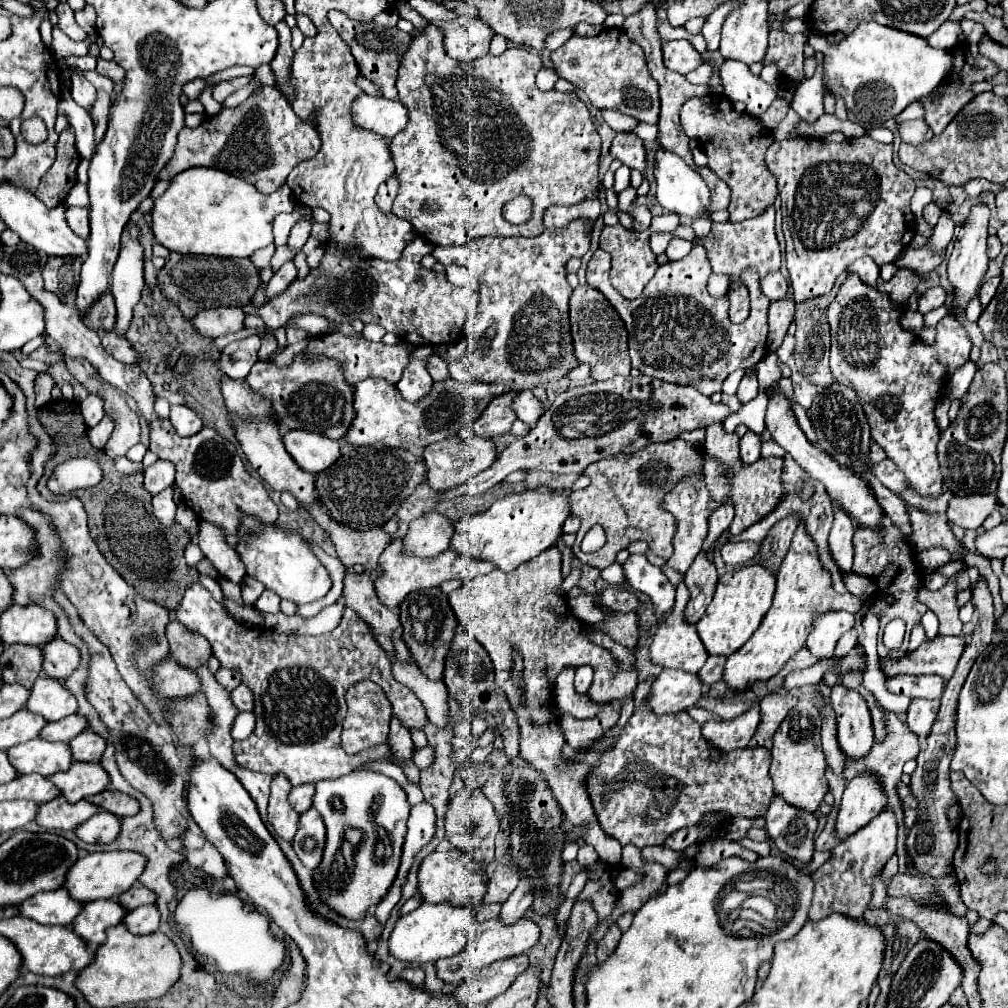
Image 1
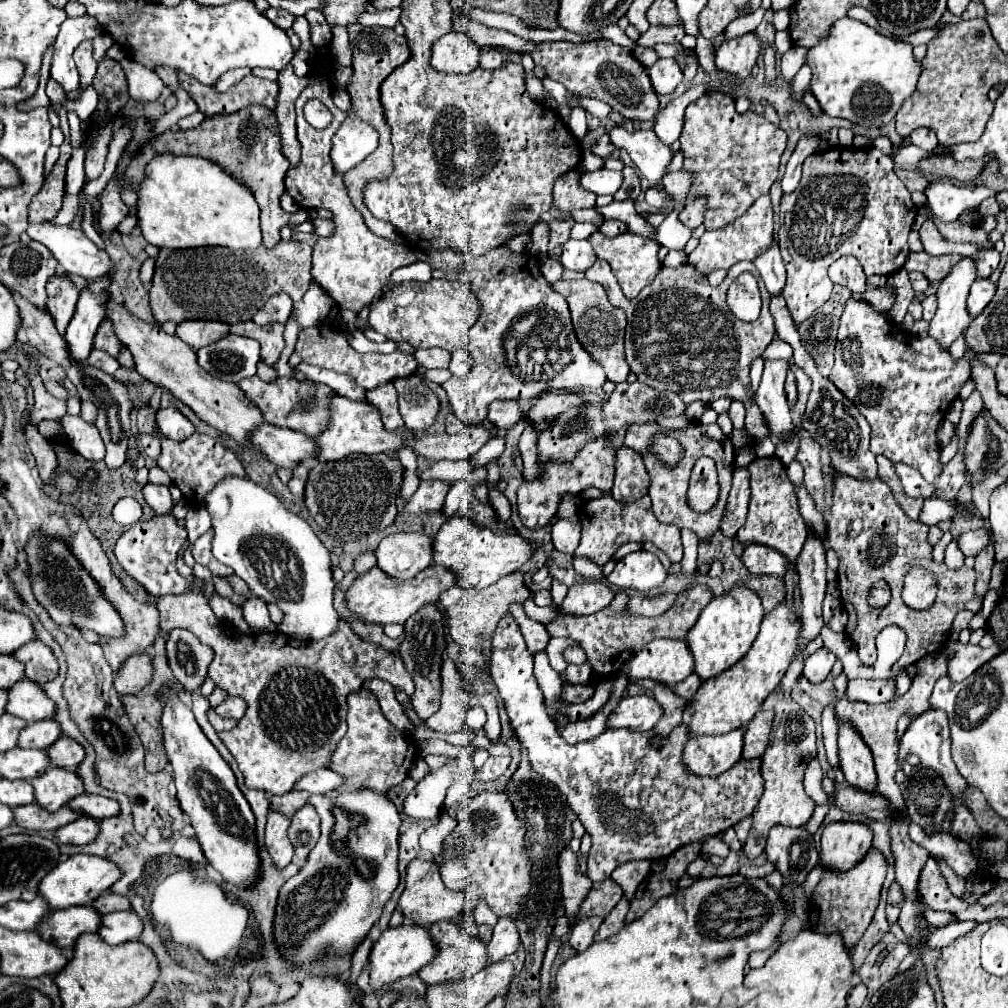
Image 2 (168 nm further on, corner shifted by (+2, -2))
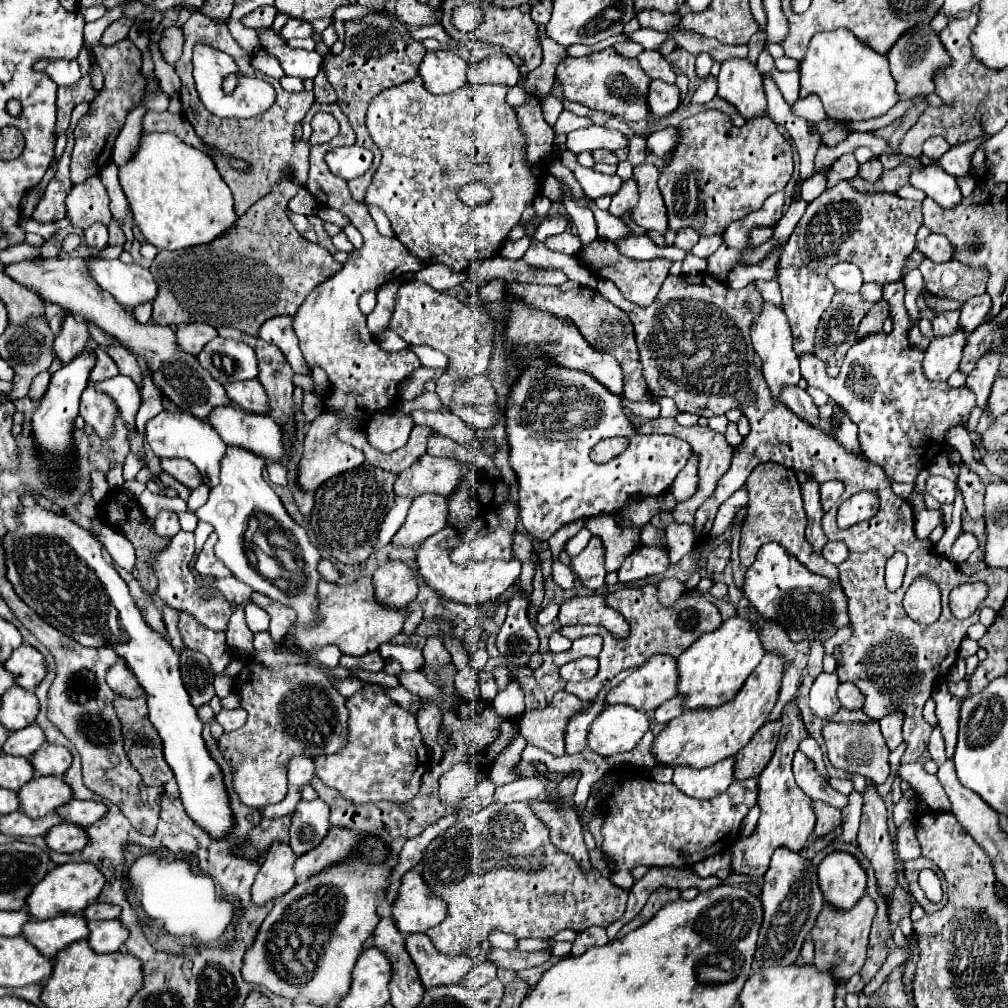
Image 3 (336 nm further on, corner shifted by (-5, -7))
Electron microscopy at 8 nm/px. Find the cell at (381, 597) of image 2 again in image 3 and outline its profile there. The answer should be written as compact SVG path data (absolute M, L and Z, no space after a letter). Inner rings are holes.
M358 578L352 584L338 586L322 580L318 584L318 596L320 596L320 614L322 622L314 628L298 628L294 632L294 640L304 650L316 650L326 644L340 646L342 654L350 656L364 656L368 652L374 652L382 642L390 642L396 634L402 632L404 620L408 618L410 610L386 606L376 600L376 592L372 586L372 578Z

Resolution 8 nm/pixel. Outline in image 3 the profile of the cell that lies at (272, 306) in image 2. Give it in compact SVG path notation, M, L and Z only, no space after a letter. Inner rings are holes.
M292 316L270 318L268 322L264 322L264 326L260 326L260 338L276 344L284 352L286 360L290 362L296 374L310 374L310 366L304 362L296 332L292 330Z

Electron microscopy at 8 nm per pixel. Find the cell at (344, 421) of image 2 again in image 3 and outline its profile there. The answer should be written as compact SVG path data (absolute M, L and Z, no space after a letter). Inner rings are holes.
M322 410L318 414L318 418L310 424L306 438L304 438L304 452L302 452L302 460L300 460L300 474L298 474L298 482L304 490L314 492L324 480L352 470L356 466L360 466L364 462L364 454L362 450L354 448L348 442L340 442L340 438L336 438L336 430L340 428L340 422L346 420L344 414L330 414L328 410Z

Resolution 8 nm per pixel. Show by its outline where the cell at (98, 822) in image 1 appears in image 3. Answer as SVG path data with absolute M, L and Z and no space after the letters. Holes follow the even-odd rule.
M58 824L54 826L48 834L46 834L46 842L50 846L50 850L56 852L76 852L82 850L88 844L88 832L80 826L74 824Z

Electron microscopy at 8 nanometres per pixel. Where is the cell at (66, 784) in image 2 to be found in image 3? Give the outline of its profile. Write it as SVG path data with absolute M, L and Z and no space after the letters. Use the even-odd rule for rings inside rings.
M36 776L18 790L20 808L30 818L42 818L72 800L72 788L62 778Z

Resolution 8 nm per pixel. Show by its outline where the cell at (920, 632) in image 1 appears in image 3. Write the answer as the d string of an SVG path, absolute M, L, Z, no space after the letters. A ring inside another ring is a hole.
M892 712L890 716L886 714L880 720L882 734L884 734L890 750L894 750L902 742L902 720L904 720L904 714L896 714L896 712Z

